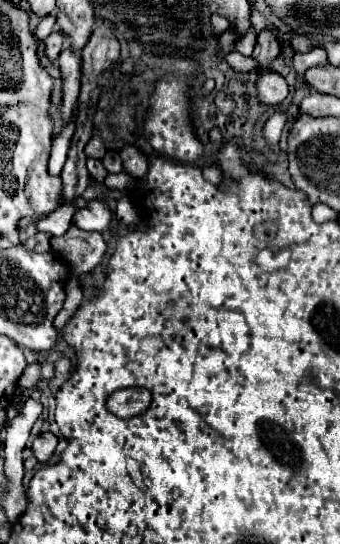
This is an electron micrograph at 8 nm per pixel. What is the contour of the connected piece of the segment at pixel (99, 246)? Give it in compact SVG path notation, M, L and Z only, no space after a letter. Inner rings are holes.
M75 223L61 237L51 237L53 251L61 253L71 261L77 273L93 271L105 257L107 245L101 233L89 233L79 229Z

